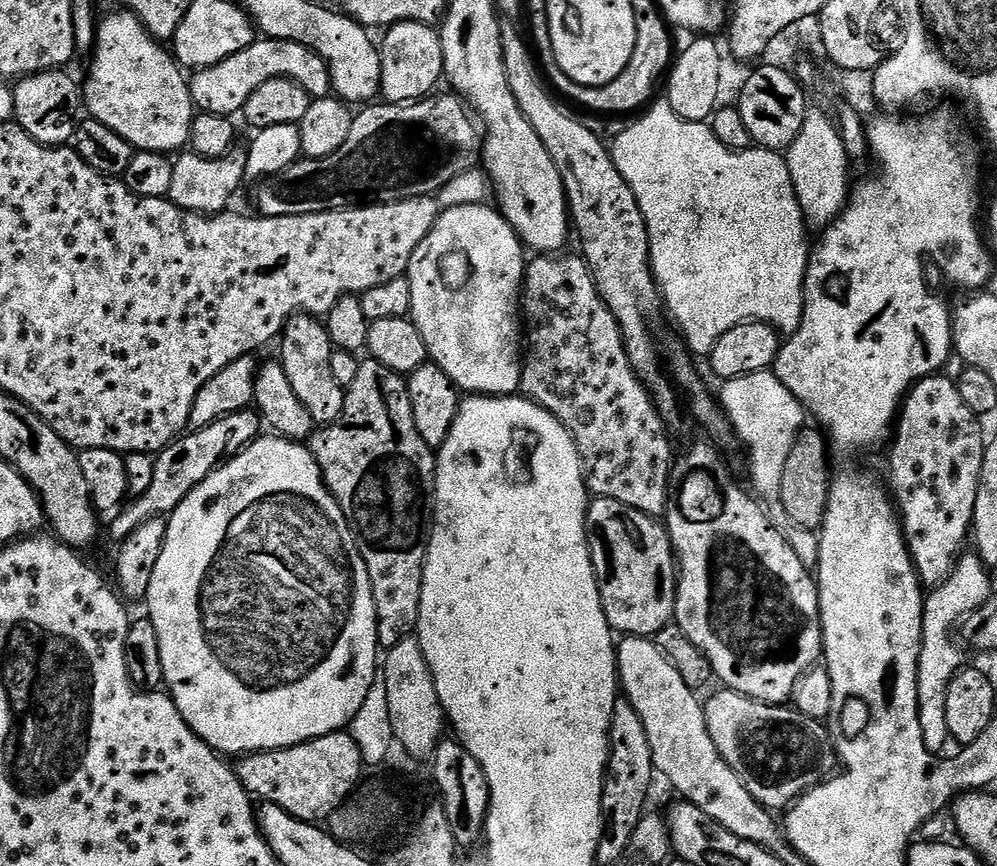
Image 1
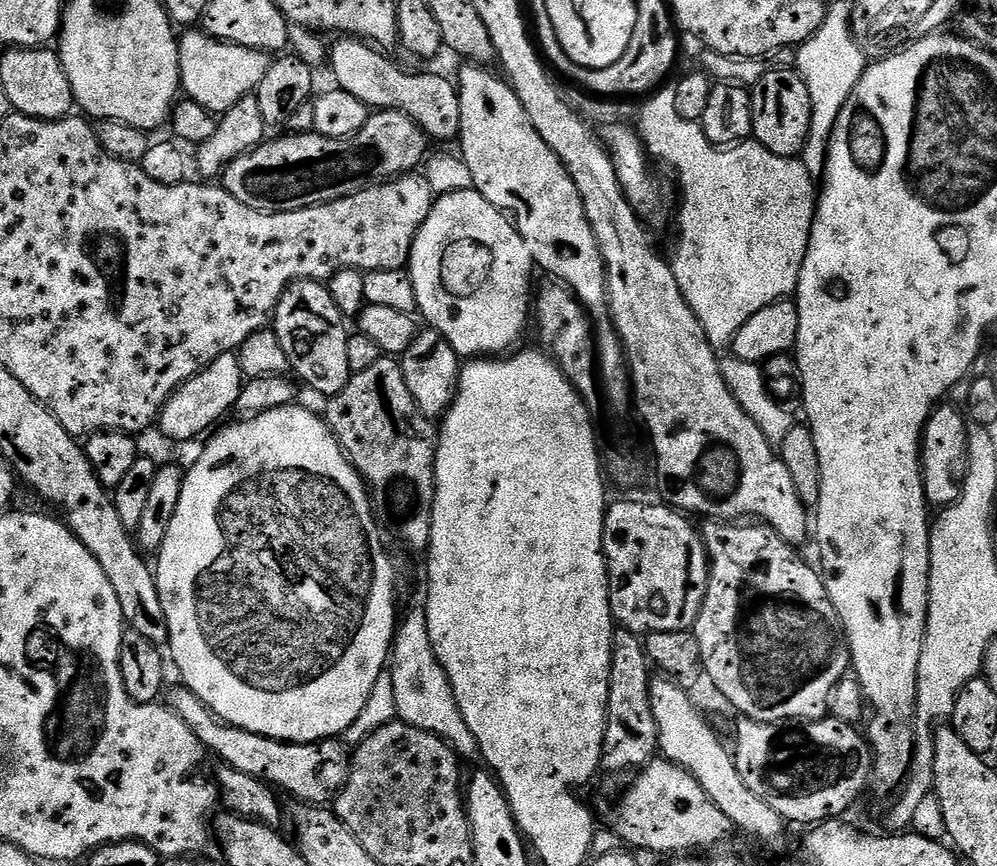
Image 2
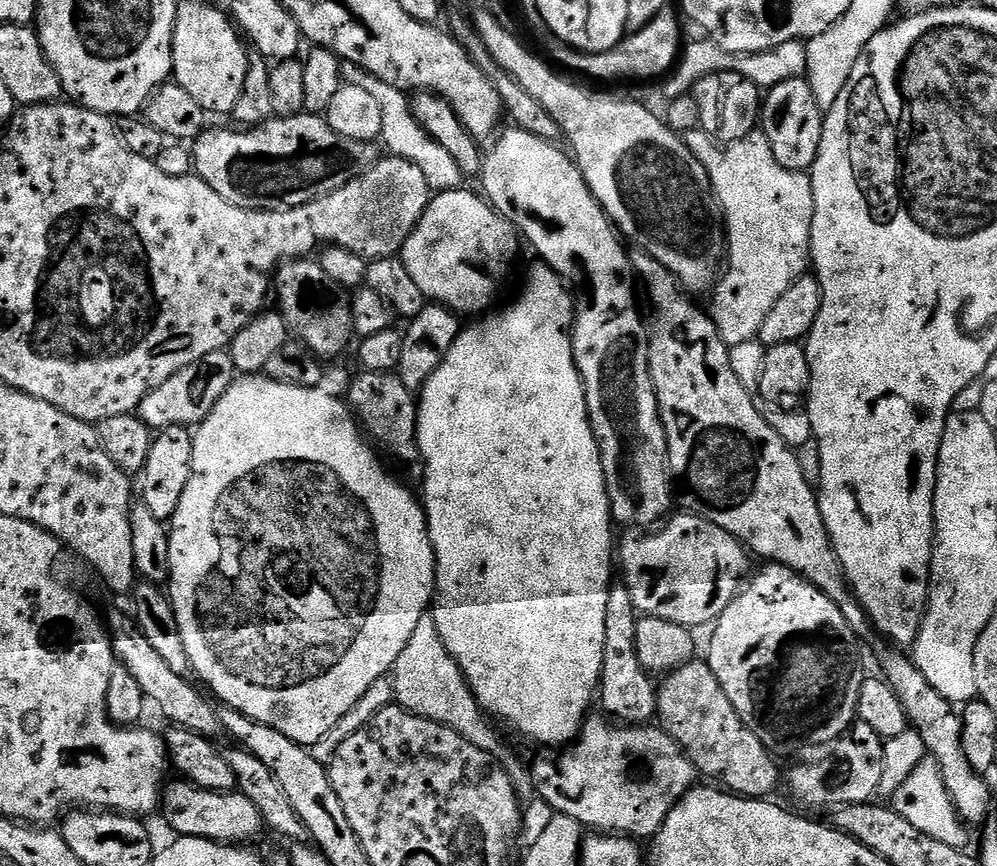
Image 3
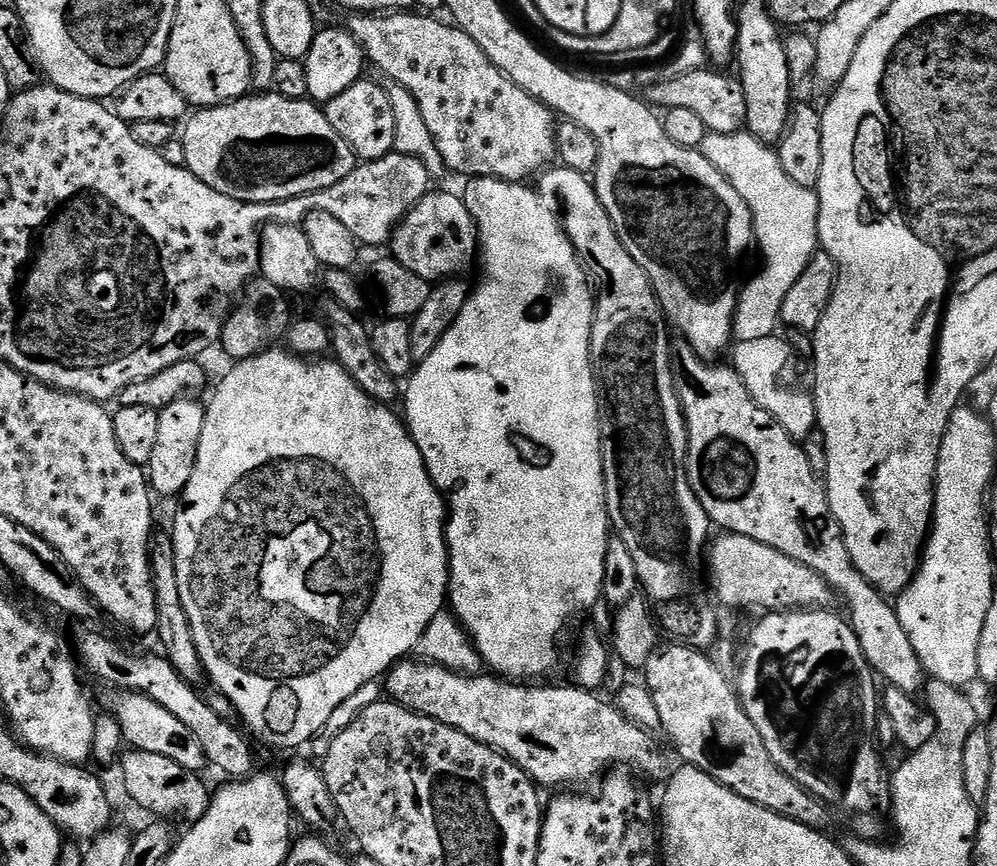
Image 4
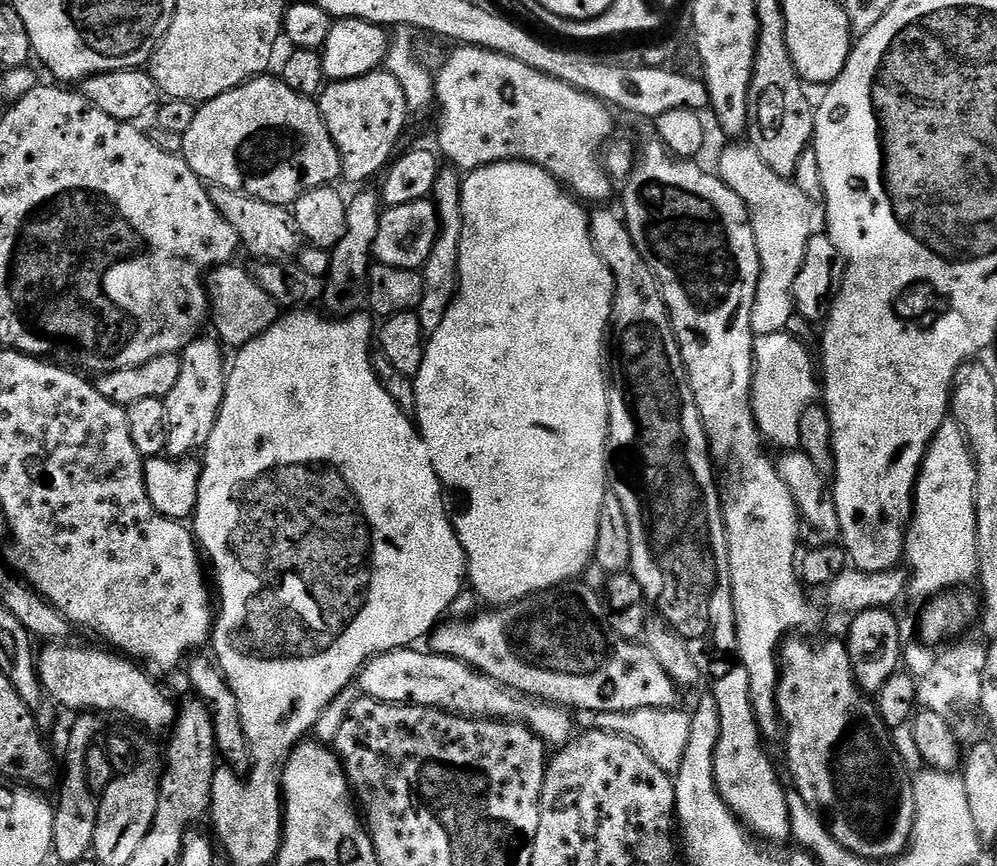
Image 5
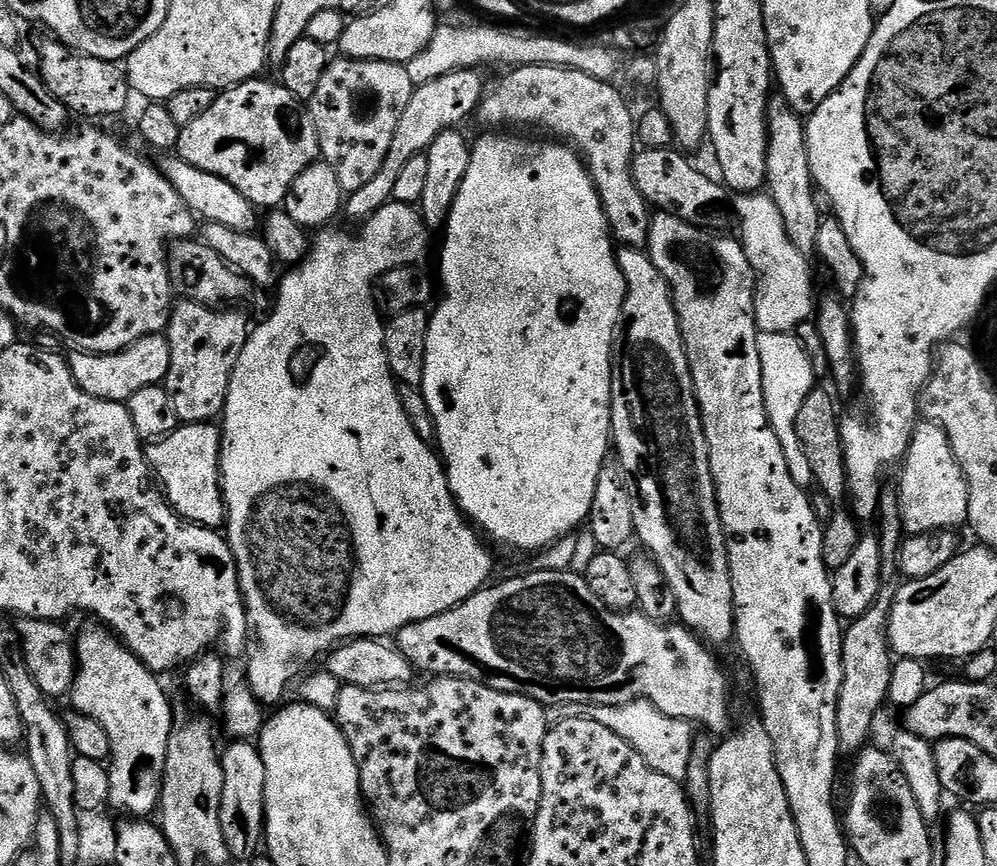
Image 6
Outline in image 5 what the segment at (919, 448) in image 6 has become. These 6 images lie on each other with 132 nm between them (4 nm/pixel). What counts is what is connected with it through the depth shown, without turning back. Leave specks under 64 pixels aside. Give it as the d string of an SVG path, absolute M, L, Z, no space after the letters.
M951 418L945 420L942 426L938 426L938 434L928 444L928 453L924 455L924 461L920 467L920 477L916 479L916 494L912 501L912 521L908 524L908 533L904 539L904 560L907 571L910 573L907 595L917 596L920 602L929 598L947 593L949 590L956 590L959 584L968 584L977 579L980 570L980 559L978 558L978 522L976 521L976 463L972 457L972 448L968 444L966 434L957 420Z

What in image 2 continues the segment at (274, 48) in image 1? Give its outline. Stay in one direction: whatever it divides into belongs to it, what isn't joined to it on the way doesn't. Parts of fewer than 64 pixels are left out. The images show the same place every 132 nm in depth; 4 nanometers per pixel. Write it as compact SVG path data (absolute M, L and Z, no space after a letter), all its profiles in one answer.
M196 30L185 31L188 33L179 37L180 87L183 95L198 102L198 106L213 114L223 114L234 102L242 102L242 98L255 93L262 78L266 78L266 70L270 70L273 57L253 48L215 40L203 30L192 31Z

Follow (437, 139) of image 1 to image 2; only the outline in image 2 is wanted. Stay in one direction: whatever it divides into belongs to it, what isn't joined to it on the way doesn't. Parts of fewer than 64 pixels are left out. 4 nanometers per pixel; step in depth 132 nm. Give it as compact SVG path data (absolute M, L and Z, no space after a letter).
M387 110L373 111L362 130L344 140L319 136L314 130L283 135L277 140L265 139L254 151L234 158L234 162L225 166L222 186L231 196L238 198L238 202L259 212L293 212L310 206L329 204L350 194L358 194L367 188L385 184L388 180L397 180L400 176L415 173L425 163L430 152L430 138L409 116Z

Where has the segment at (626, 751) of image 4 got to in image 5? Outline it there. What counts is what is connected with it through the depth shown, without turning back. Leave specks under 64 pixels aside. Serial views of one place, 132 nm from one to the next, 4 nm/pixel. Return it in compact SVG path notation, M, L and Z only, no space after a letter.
M415 647L399 648L393 652L387 652L382 656L373 657L365 664L358 677L358 688L369 700L377 700L383 704L402 704L427 710L427 708L440 708L441 713L455 714L460 718L471 718L474 720L491 720L493 722L523 722L529 730L536 735L545 745L559 750L565 744L574 739L572 732L573 713L567 708L559 707L555 704L545 704L535 698L526 698L521 692L516 692L512 688L507 688L494 682L489 676L483 676L481 672L475 672L468 664L461 663L460 660L437 656L431 651L416 652Z

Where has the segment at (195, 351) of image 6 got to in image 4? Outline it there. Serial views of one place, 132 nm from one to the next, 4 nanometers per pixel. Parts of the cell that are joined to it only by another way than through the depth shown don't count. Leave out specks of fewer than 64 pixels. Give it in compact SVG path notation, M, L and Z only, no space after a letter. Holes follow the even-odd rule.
M185 398L170 402L170 406L160 409L158 418L158 438L154 455L146 466L146 475L157 497L179 497L194 474L198 462L198 442L202 442L202 426L206 422L206 408L196 398ZM160 495L160 496L159 496Z

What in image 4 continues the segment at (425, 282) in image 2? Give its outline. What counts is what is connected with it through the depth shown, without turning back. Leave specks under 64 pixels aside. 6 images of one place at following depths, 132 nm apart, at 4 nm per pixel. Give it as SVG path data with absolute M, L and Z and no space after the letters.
M430 190L400 221L400 225L392 233L391 248L391 255L394 259L402 262L402 266L414 270L414 274L426 278L429 282L439 282L449 278L456 278L464 274L464 271L472 263L477 263L478 237L476 235L476 223L470 214L470 210L466 210L463 199L457 193L455 196L452 192Z

